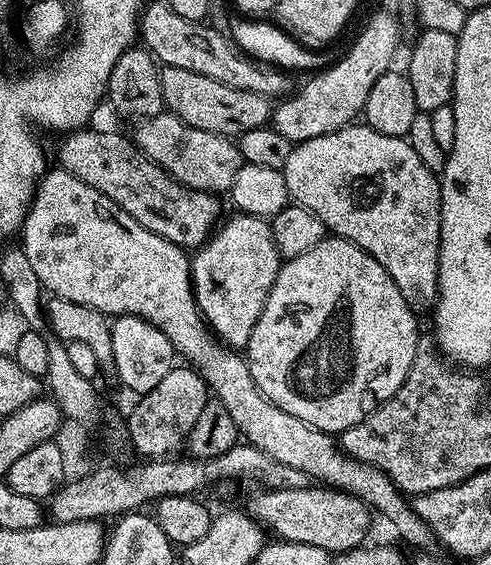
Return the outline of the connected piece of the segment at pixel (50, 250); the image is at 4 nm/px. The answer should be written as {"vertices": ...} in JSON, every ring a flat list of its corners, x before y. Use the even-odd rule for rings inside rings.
{"vertices":[[61,169,47,170,39,181,38,188,34,191,34,200,22,222,20,246,28,257,28,265,32,265,36,277,51,296,76,301,76,305,88,305,107,317,136,315,156,325,156,329,160,329,160,333,164,333,168,341,172,341,175,352,181,358,183,355,186,358,183,360,201,375,213,398,218,399,224,409,228,409,239,436,251,447,260,449,260,453,264,453,272,461,288,469,296,469,319,484,355,495,377,514,379,511,394,526,395,533,404,542,418,547,414,549,430,549,430,546,435,546,433,533,416,514,411,500,399,491,398,486,383,471,356,461,342,450,335,436,309,427,307,423,300,421,300,417,292,417,292,413,284,413,284,409,272,405,272,401,268,401,268,397,260,393,260,389,252,381,252,373,245,358,237,350,227,347,207,327,202,310,196,305,194,282,190,276,191,256,183,248,144,229,144,225,128,217,128,213,124,213,124,209,120,209,116,201,104,197,104,193,92,189,92,185,84,185,84,181]]}

